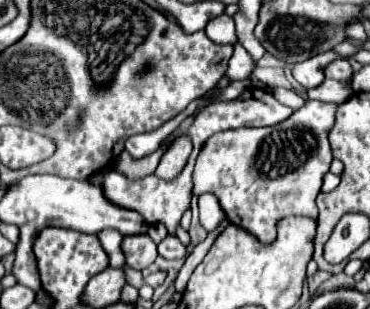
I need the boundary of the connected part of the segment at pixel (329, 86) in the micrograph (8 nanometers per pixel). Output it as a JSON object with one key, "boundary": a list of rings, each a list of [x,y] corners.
{"boundary":[[[324,79],[324,83],[316,89],[308,89],[308,99],[318,99],[318,101],[330,101],[330,103],[342,103],[352,95],[352,91],[348,91],[346,87],[342,87],[342,83],[332,81],[332,79]]]}

